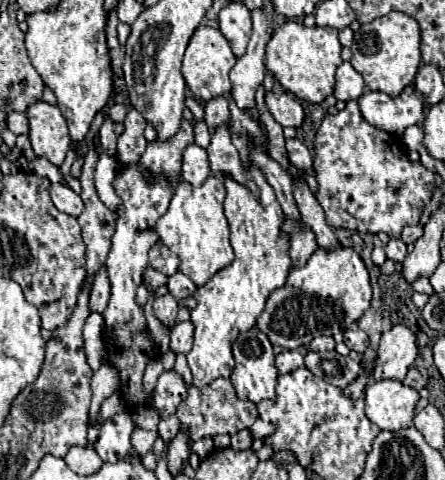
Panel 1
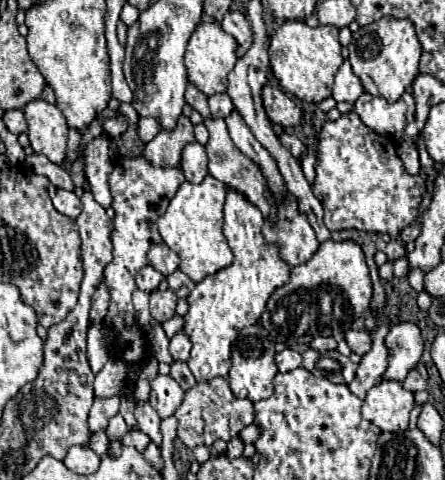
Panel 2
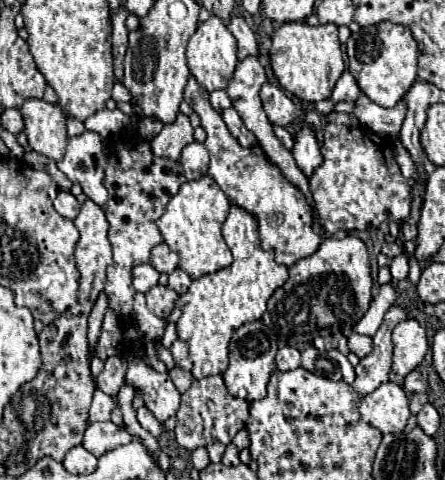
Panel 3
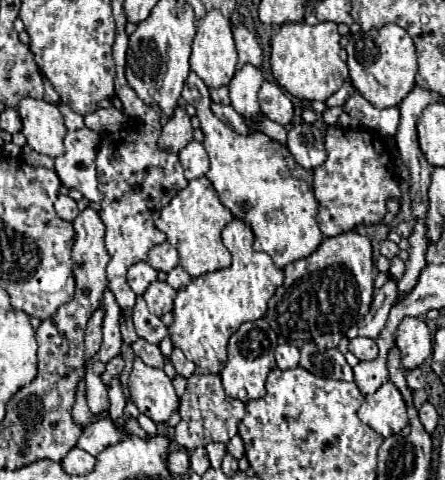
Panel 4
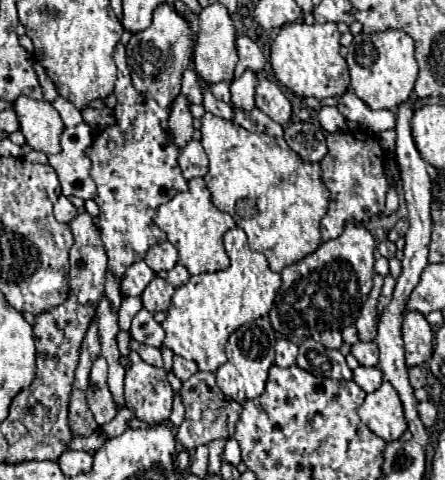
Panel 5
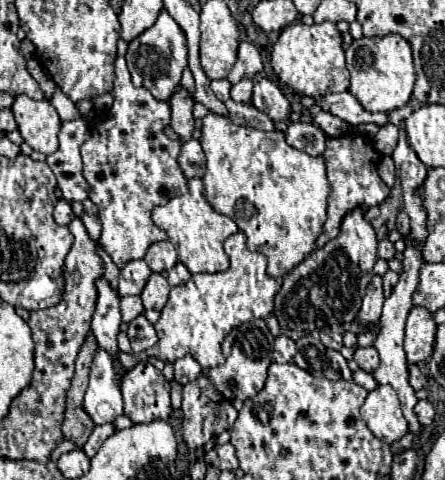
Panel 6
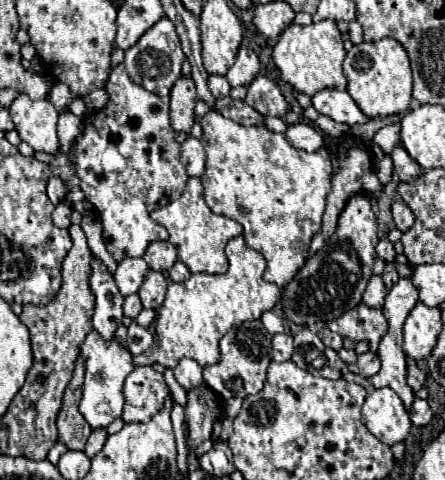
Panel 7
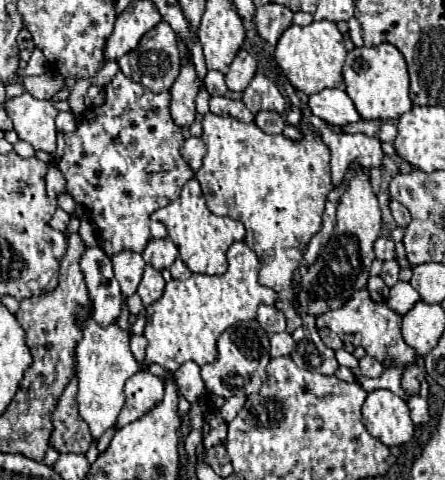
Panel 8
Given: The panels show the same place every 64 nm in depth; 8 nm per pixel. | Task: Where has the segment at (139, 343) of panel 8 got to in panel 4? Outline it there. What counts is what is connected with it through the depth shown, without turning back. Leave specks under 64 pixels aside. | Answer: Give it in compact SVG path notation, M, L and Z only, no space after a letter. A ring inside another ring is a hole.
M136 296L136 306L132 312L132 320L134 320L134 328L136 334L144 340L148 340L150 344L160 344L160 340L164 340L164 336L168 334L168 328L162 324L162 320L148 312L146 302L142 296Z

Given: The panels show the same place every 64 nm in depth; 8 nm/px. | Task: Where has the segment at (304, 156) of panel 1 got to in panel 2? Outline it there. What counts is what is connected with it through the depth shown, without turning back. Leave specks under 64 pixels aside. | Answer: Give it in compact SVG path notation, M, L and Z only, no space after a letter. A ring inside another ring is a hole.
M282 134L282 136L280 136L280 142L282 142L282 146L284 146L296 160L300 160L300 158L306 154L306 146L304 146L296 136Z

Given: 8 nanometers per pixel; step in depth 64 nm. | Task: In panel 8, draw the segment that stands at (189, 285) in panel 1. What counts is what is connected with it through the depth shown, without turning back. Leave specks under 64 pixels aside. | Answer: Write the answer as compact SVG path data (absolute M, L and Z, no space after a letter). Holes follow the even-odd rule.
M178 258L174 264L172 264L172 268L170 268L170 274L172 274L172 278L174 280L186 280L186 278L190 278L190 270L188 270L188 266Z

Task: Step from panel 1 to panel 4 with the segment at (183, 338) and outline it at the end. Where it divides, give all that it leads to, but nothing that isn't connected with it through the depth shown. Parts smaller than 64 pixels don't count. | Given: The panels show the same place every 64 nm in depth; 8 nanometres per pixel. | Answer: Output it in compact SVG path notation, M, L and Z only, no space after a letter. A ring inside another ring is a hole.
M174 348L174 350L172 350L170 360L172 360L172 364L174 364L174 368L176 368L176 372L178 372L180 376L190 378L190 376L194 374L194 368L196 368L196 366L194 366L190 360L186 360L186 356L184 356L184 352L182 352L180 348Z

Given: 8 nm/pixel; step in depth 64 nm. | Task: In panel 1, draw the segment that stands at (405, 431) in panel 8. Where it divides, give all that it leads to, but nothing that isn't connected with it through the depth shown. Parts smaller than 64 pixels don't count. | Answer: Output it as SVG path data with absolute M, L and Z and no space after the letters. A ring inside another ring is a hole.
M398 380L372 382L366 388L366 416L378 428L398 432L410 426L418 400L418 390Z

